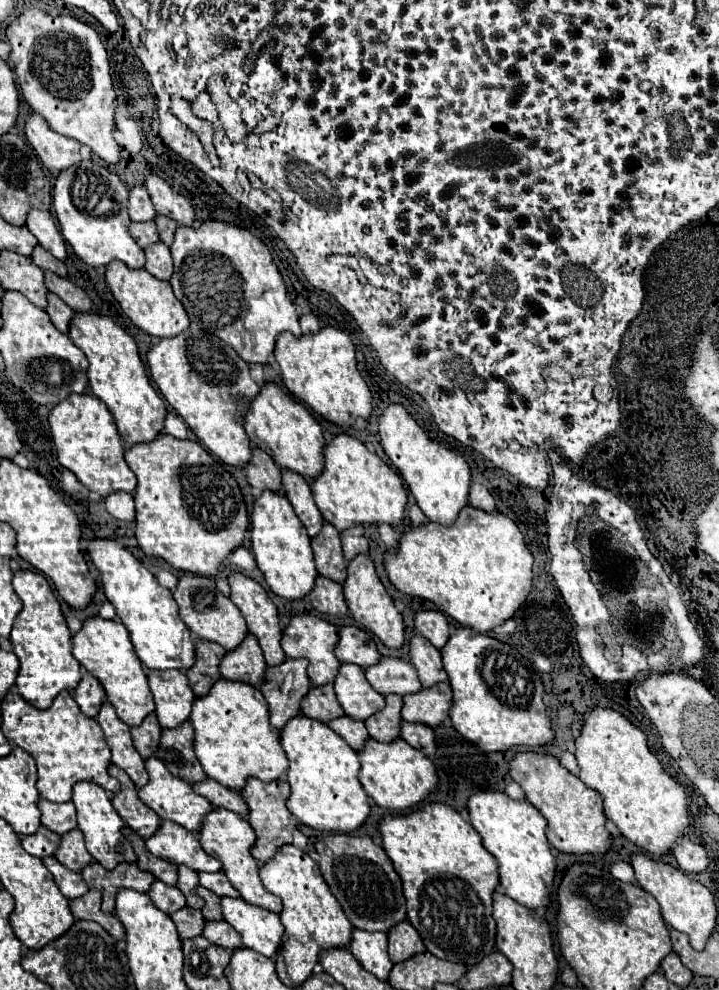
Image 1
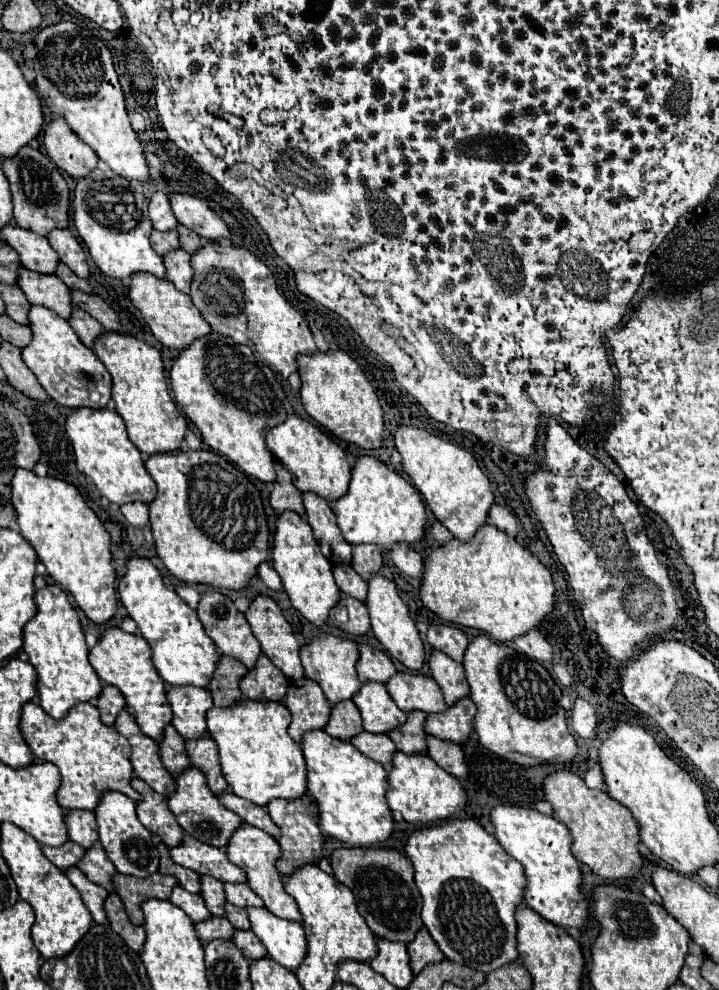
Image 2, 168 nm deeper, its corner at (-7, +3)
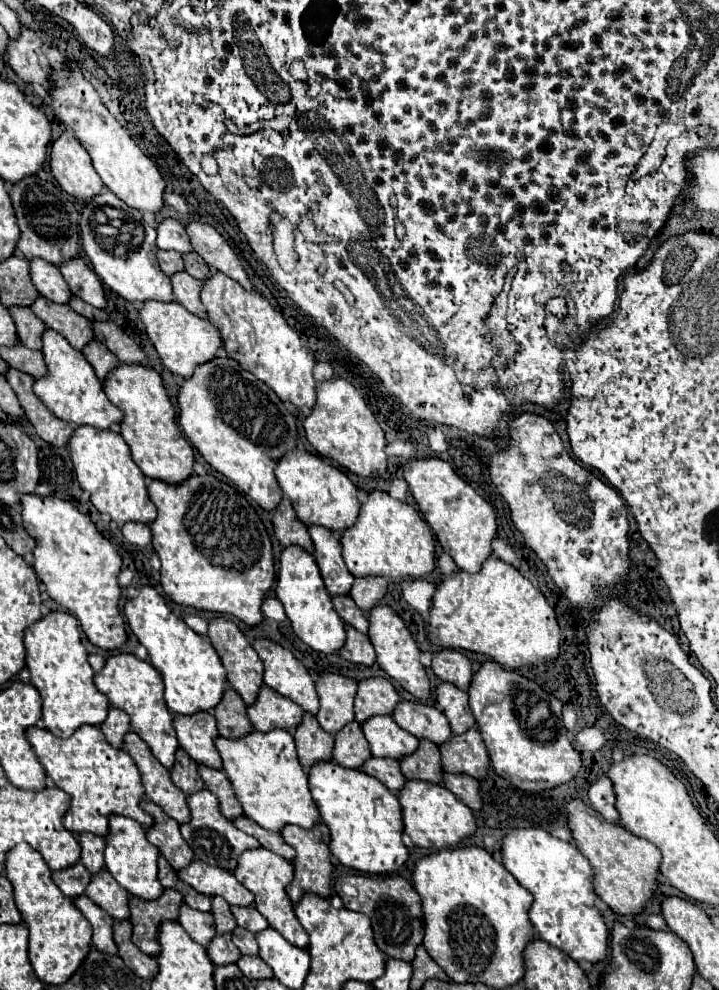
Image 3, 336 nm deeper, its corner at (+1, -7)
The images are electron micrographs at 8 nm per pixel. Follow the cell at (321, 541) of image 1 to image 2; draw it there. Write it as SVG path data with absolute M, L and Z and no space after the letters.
M347 564L347 566L335 566L335 582L339 586L339 590L351 598L357 598L361 602L365 602L367 598L367 582Z

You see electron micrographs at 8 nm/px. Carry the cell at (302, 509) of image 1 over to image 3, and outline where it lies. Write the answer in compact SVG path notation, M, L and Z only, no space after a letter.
M309 524L307 530L311 534L313 548L315 548L313 558L321 570L329 594L349 594L353 586L353 574L345 570L339 538L333 532L329 532L329 528L325 526Z

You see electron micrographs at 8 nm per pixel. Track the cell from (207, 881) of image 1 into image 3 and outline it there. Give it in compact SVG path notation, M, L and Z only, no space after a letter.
M231 906L231 912L237 920L237 924L245 930L251 930L251 932L261 932L265 930L269 924L267 920L255 910L255 906Z

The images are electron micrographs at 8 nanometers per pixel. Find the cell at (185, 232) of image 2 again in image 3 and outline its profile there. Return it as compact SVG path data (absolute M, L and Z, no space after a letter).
M195 252L183 254L183 262L185 262L185 272L189 272L197 280L205 280L209 276L209 272L211 272L207 262L199 254L195 254Z

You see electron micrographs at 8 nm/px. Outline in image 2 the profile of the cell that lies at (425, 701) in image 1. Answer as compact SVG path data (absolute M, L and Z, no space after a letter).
M471 698L459 700L447 712L427 716L425 732L429 736L437 736L441 740L449 740L455 744L465 744L473 732L473 716L477 714Z

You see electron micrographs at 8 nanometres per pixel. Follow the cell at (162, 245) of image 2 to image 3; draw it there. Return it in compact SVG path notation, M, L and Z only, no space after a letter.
M157 250L157 262L167 276L183 270L183 258L179 252L173 250Z

